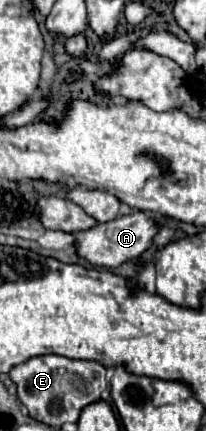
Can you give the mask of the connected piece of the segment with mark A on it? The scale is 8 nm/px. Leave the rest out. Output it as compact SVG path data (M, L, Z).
M134 211L130 215L122 215L122 217L116 217L112 221L98 223L92 229L74 233L74 239L76 239L76 247L78 247L80 257L90 261L92 265L114 269L120 263L138 259L146 249L150 249L152 241L154 241L154 235L158 231L160 231L160 227L158 227L158 223L152 215L148 215L144 211Z

